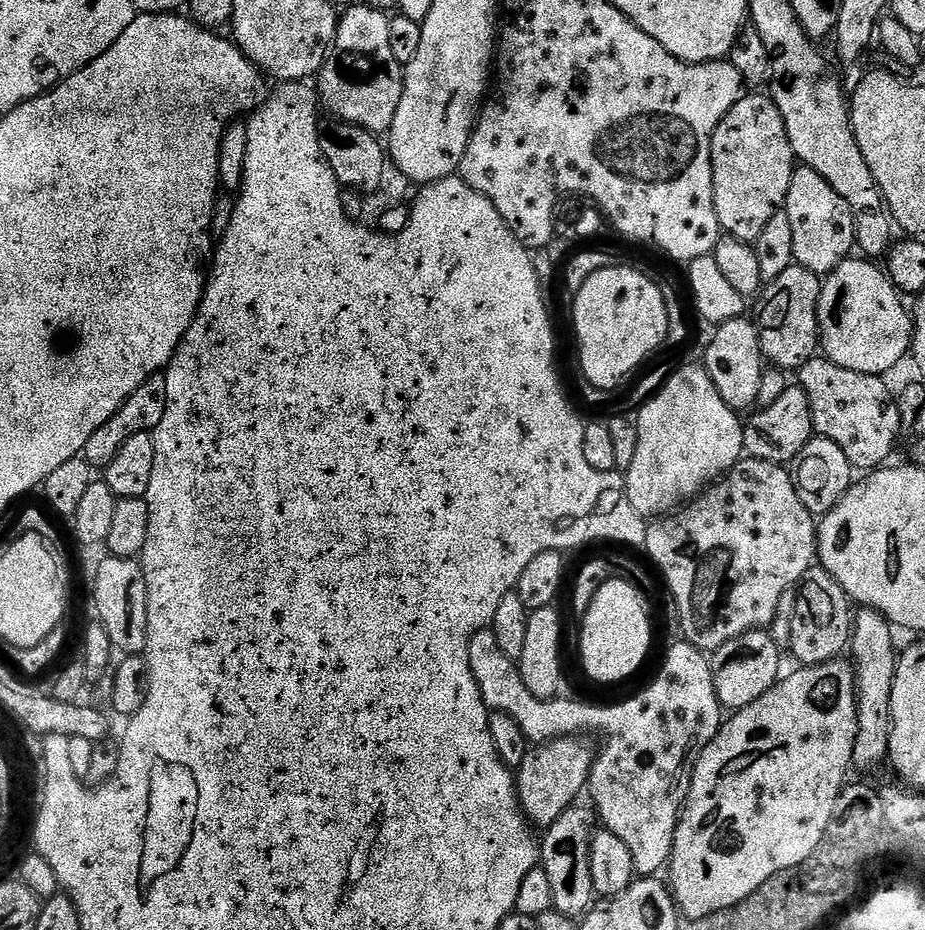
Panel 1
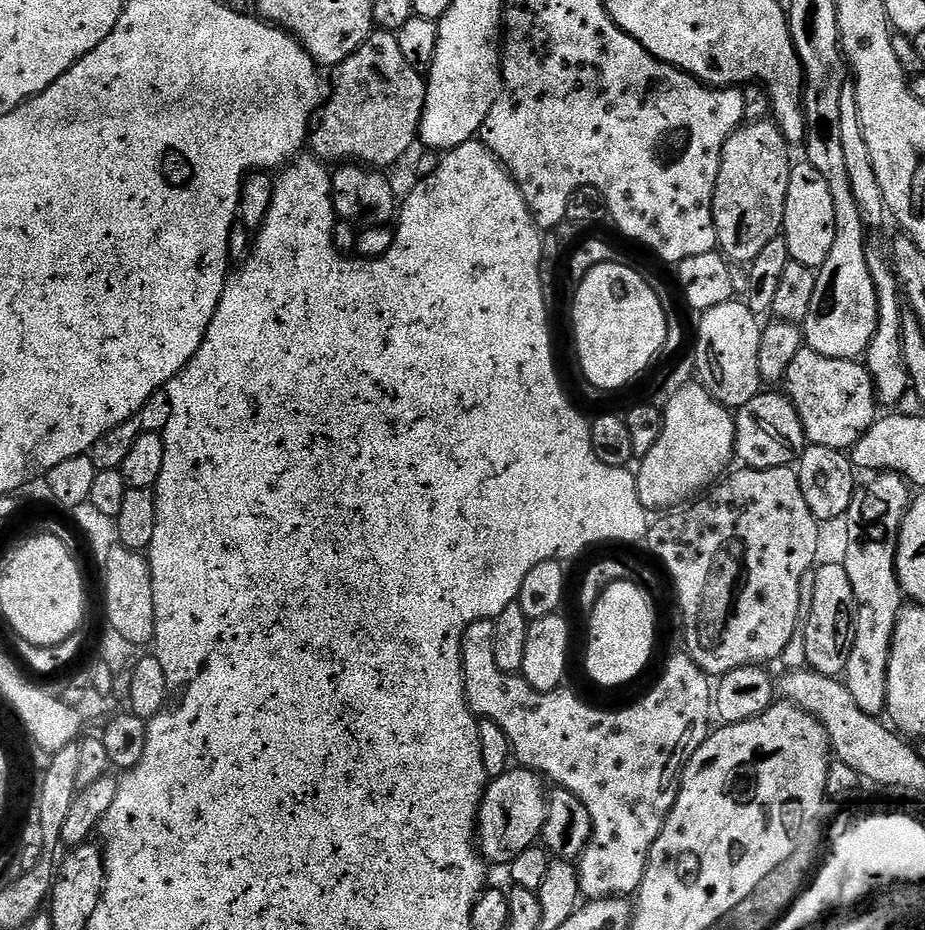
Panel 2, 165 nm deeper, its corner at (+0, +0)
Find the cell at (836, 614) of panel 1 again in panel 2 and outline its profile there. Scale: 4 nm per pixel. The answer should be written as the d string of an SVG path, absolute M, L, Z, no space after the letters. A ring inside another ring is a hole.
M843 563L822 564L815 569L811 577L812 601L809 604L807 601L806 615L802 620L804 660L811 671L823 676L840 678L846 670L846 662L850 662L850 650L854 650L854 630L856 629L854 586L850 586L850 577L847 576Z

